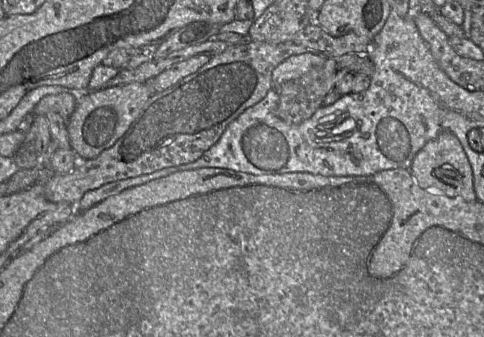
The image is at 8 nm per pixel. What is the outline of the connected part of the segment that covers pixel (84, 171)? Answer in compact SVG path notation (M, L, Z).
M311 23L291 39L281 43L271 44L247 40L238 45L230 45L222 53L212 56L210 61L195 73L185 77L170 88L155 93L150 98L148 107L139 121L112 148L104 151L95 159L80 161L75 169L66 175L51 174L45 180L44 195L52 202L78 203L87 192L108 183L194 162L220 139L233 120L266 96L272 88L273 70L285 59L303 53L314 53L326 59L339 57L347 53L368 55L370 42L369 38L355 33L334 37L316 23Z

